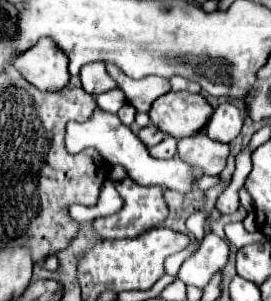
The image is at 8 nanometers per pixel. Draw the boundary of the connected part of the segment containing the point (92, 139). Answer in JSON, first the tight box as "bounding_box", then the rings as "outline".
{"bounding_box":[66,108,202,192],"outline":[[[96,108],[92,112],[92,116],[78,124],[78,122],[68,122],[66,124],[66,150],[76,154],[84,148],[94,148],[98,150],[98,154],[108,160],[110,164],[120,164],[126,168],[128,176],[142,184],[142,186],[154,186],[154,184],[160,184],[160,186],[166,186],[170,190],[178,190],[178,192],[188,192],[192,190],[196,178],[202,174],[200,170],[180,162],[180,158],[172,158],[172,160],[154,160],[150,154],[148,154],[148,148],[142,144],[142,140],[128,128],[120,122],[120,118],[116,114],[110,114],[110,112],[104,112],[100,108]]]}

